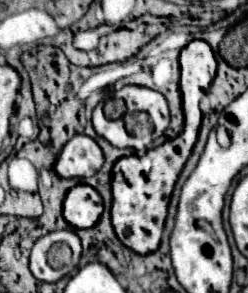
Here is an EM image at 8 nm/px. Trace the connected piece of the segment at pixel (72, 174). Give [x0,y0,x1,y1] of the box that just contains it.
[56,134,104,178]

